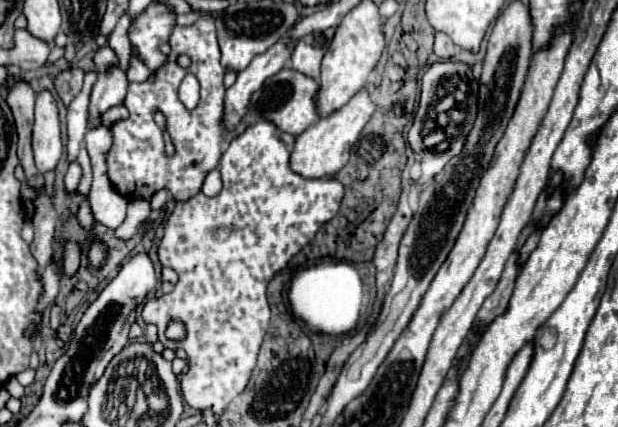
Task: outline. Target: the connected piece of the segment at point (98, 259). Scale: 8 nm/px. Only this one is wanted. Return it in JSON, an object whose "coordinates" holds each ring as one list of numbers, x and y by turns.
{"coordinates":[[93,243,89,249,89,261,91,261,91,269,97,269,105,263,105,247,101,243]]}

